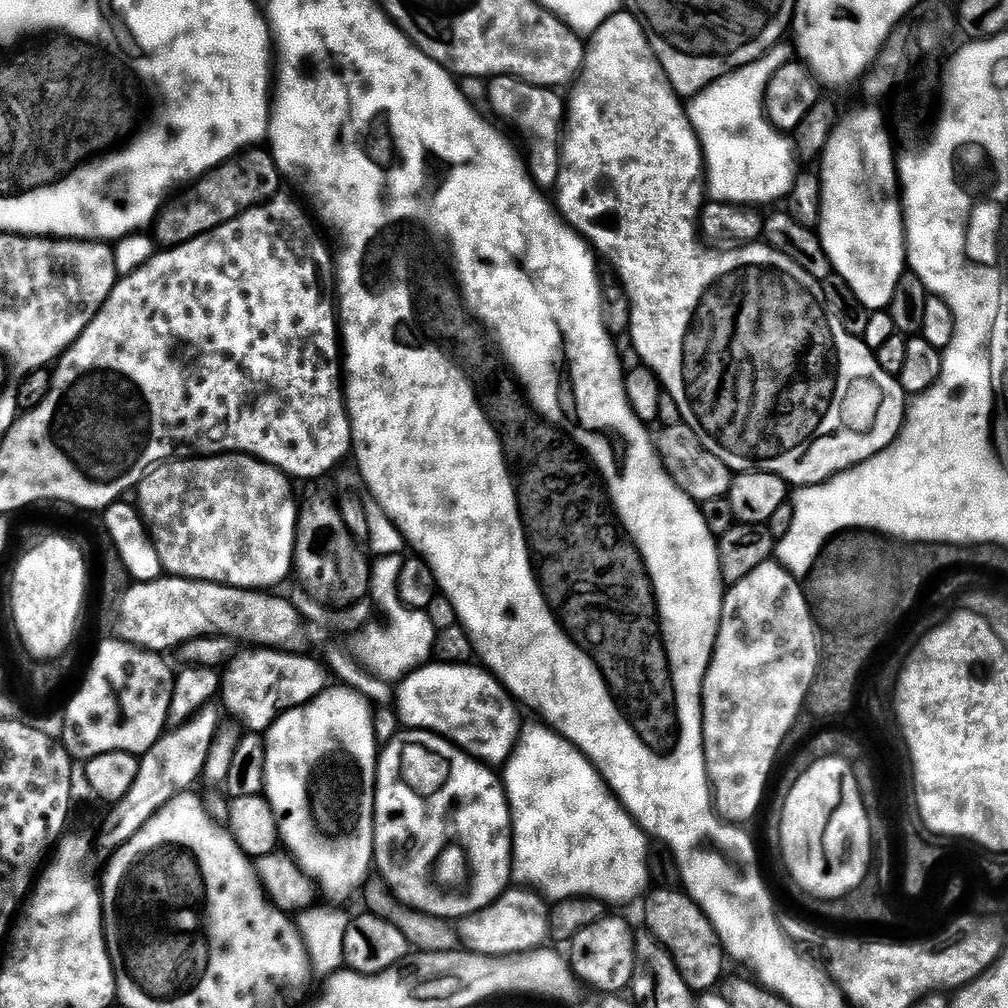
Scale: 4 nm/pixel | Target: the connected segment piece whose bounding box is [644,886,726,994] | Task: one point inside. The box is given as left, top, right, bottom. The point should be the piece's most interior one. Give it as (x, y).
(686, 931)

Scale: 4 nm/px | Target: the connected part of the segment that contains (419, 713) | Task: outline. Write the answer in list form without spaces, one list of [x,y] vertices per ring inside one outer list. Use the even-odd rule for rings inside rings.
[[[429,662],[409,672],[399,681],[394,707],[405,729],[436,732],[480,763],[503,766],[520,738],[522,719],[516,713],[518,704],[491,672],[472,667]]]

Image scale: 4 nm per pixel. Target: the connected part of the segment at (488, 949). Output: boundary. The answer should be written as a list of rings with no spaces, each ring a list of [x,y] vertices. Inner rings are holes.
[[[516,886],[505,890],[489,908],[484,908],[475,916],[466,916],[459,921],[461,936],[476,952],[484,956],[513,956],[543,949],[554,932],[554,916],[550,904],[539,891]]]

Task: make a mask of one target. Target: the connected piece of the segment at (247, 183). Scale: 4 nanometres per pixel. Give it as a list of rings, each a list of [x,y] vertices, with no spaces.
[[[245,150],[195,181],[185,191],[189,191],[185,196],[178,197],[176,201],[173,199],[161,211],[154,222],[155,243],[170,249],[190,242],[195,236],[201,236],[222,226],[238,218],[243,212],[249,212],[251,208],[267,204],[281,191],[280,183],[282,183],[282,177],[271,151]]]

